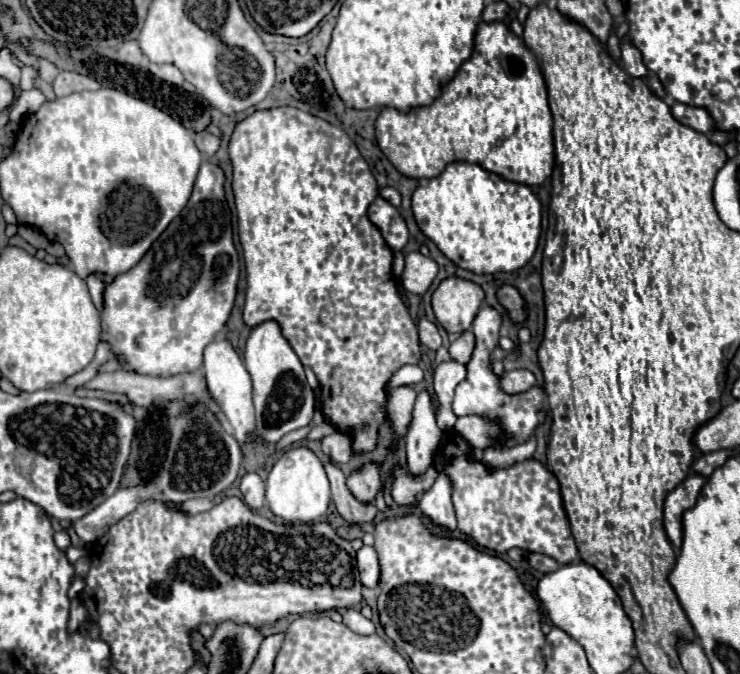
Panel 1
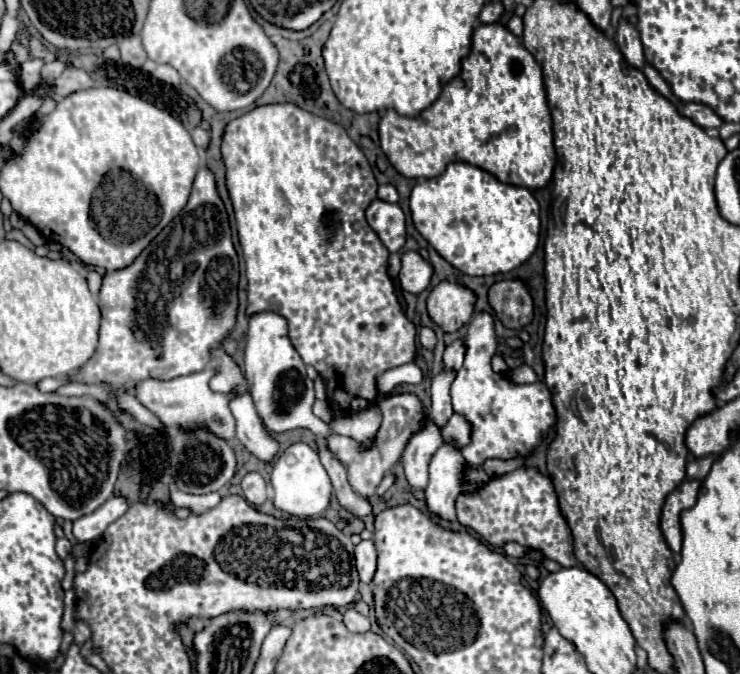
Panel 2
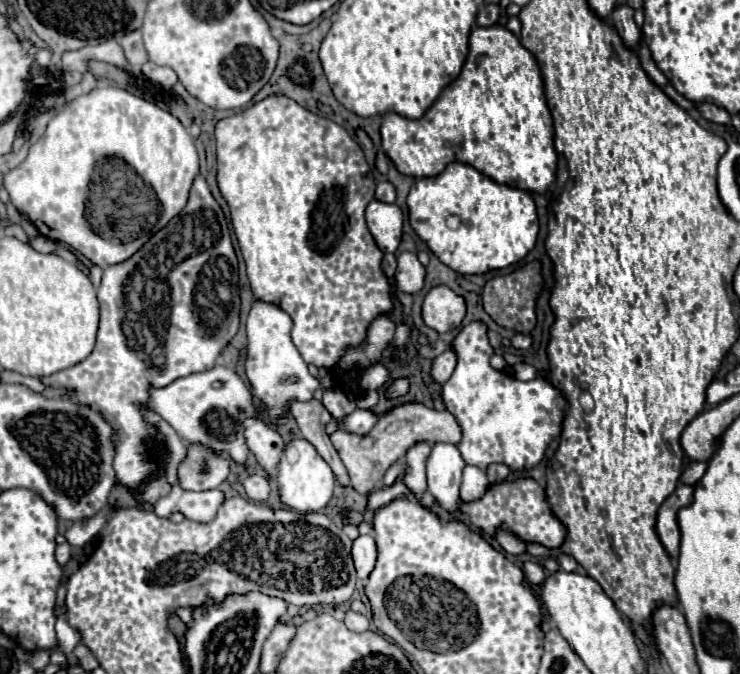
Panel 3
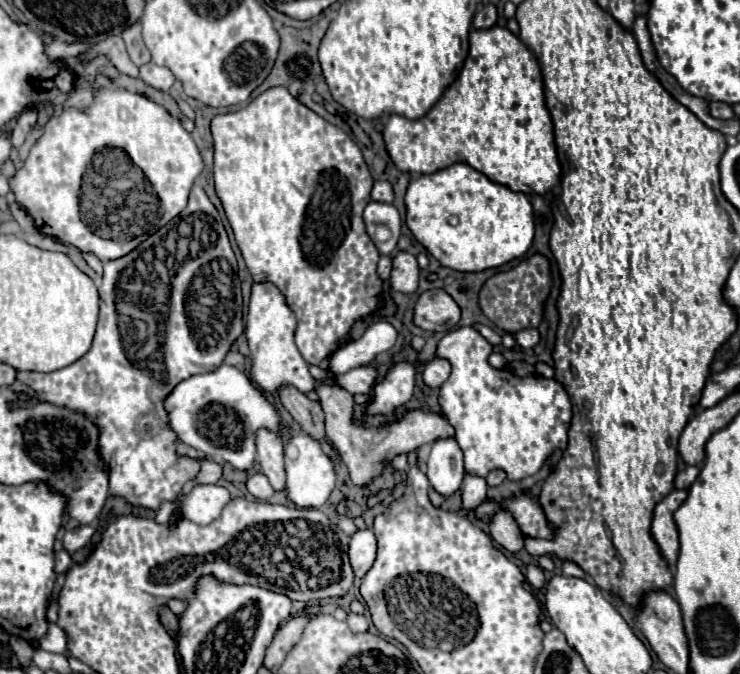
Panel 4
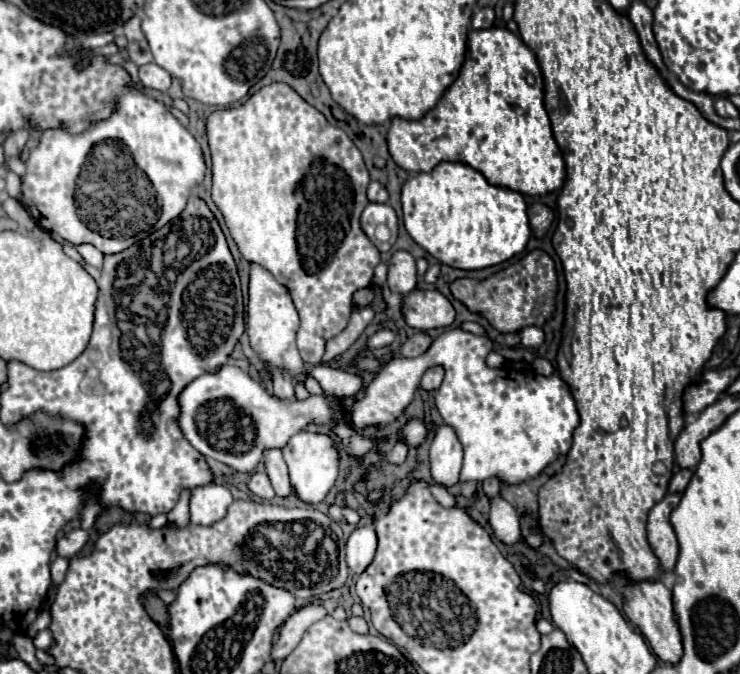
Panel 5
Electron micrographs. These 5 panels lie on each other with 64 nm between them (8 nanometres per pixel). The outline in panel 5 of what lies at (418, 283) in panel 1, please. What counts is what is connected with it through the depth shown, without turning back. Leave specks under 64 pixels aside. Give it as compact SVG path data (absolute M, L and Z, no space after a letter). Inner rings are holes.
M406 250L392 254L388 262L388 286L398 294L408 294L416 288L416 262Z

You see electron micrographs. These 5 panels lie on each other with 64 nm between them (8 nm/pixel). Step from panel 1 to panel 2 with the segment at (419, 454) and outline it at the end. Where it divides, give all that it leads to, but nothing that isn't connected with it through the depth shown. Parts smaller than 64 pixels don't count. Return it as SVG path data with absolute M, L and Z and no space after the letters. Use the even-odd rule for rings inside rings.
M428 422L428 426L424 430L420 430L420 434L414 434L410 438L410 442L402 454L402 466L404 466L406 480L412 488L418 488L418 490L426 488L428 462L440 444L442 444L442 438L440 438L440 432L434 422Z

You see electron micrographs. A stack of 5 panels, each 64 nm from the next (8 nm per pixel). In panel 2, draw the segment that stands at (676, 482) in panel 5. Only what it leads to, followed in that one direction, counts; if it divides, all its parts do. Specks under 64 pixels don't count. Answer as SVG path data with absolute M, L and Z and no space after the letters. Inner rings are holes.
M704 456L704 458L694 458L688 462L686 466L686 478L688 480L704 480L712 462L716 460L718 456Z

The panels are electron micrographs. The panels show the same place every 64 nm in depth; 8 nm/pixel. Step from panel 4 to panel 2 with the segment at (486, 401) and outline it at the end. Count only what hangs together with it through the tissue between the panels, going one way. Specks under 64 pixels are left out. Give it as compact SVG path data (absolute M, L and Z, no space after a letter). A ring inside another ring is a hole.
M476 314L464 336L464 364L460 370L456 370L456 378L450 386L452 410L464 416L472 428L470 444L466 444L460 452L468 464L478 466L482 466L488 458L528 460L536 454L540 442L556 424L552 394L544 382L516 386L512 380L508 380L508 376L492 370L490 358L496 352L496 344L498 336L494 332L492 314Z

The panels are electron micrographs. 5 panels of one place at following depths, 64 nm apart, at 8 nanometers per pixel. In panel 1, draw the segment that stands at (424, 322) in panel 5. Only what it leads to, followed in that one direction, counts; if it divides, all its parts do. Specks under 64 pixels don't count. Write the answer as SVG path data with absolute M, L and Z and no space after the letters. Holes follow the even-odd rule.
M446 278L432 294L432 310L446 332L464 332L484 302L480 286L460 278Z

